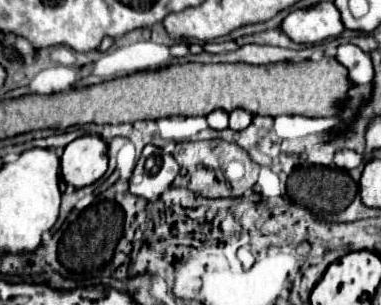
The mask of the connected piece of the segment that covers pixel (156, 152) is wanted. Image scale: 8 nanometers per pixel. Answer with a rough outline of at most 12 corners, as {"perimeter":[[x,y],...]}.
{"perimeter":[[144,146],[130,176],[130,192],[156,200],[178,170],[172,154]]}

